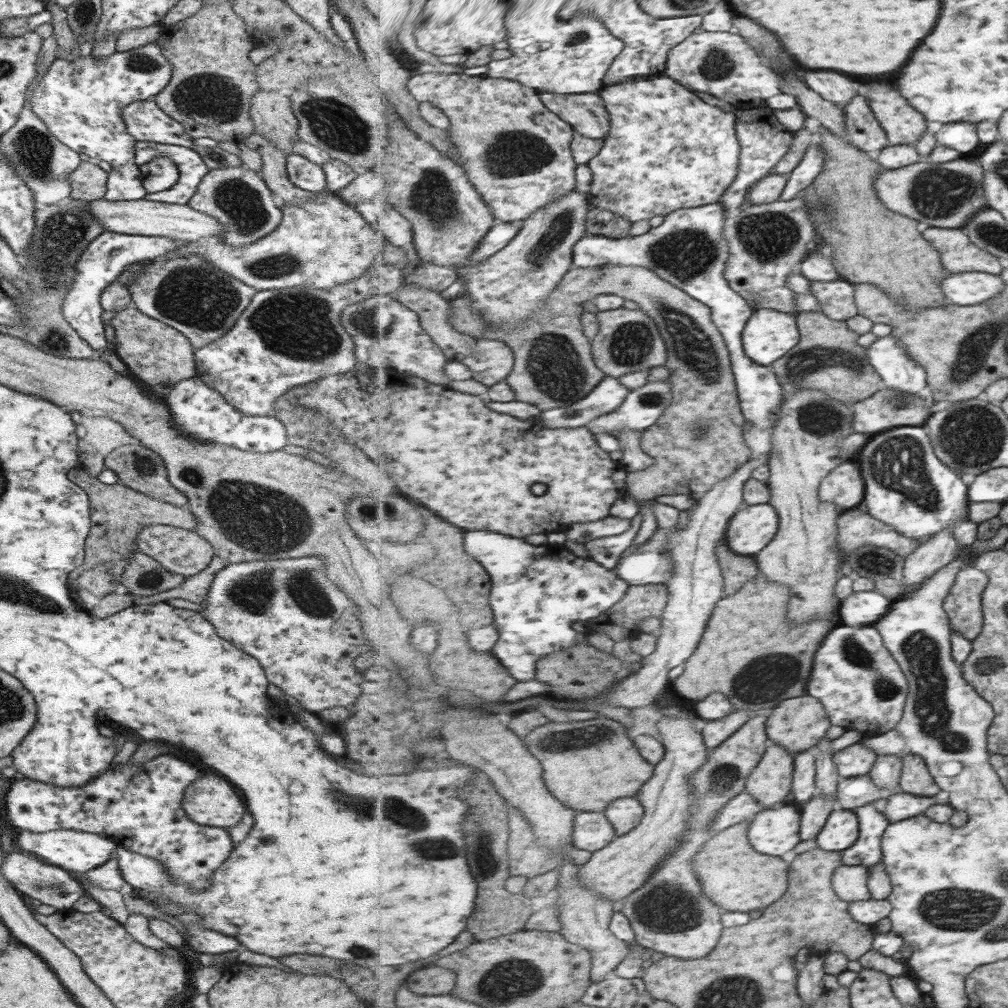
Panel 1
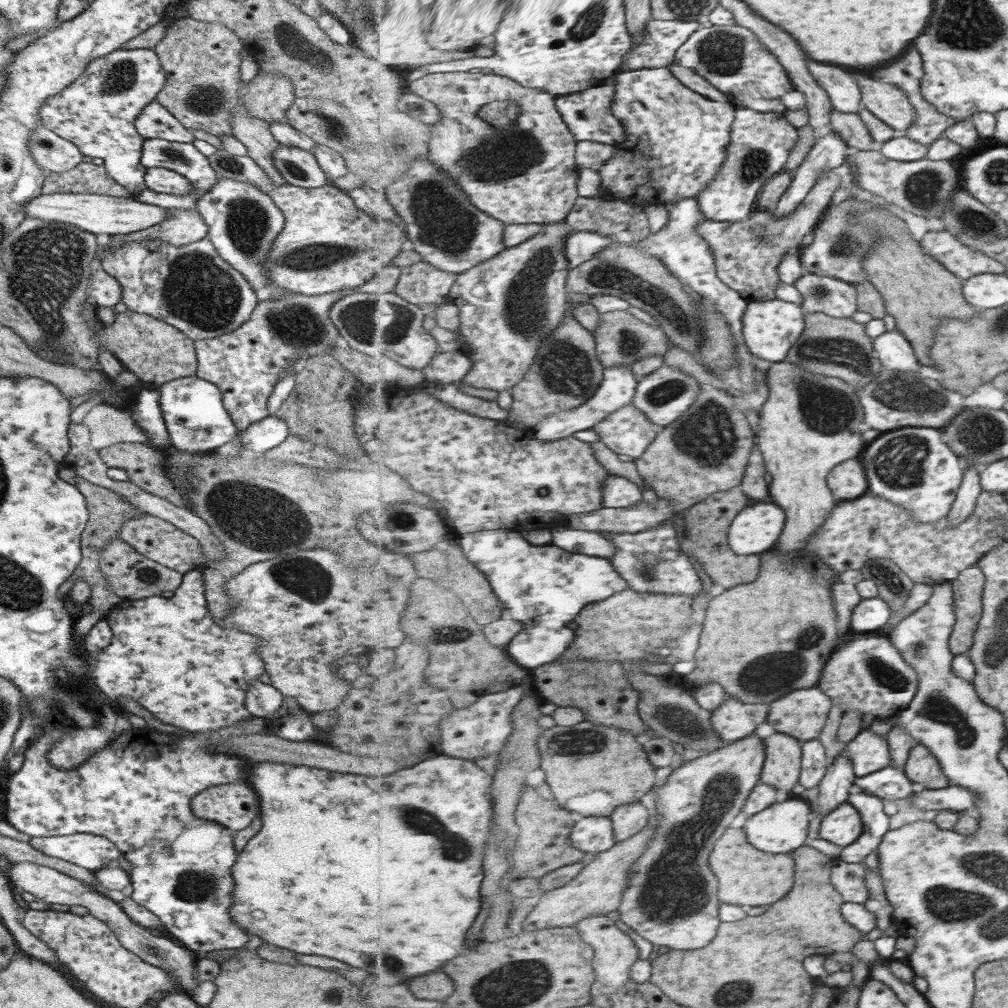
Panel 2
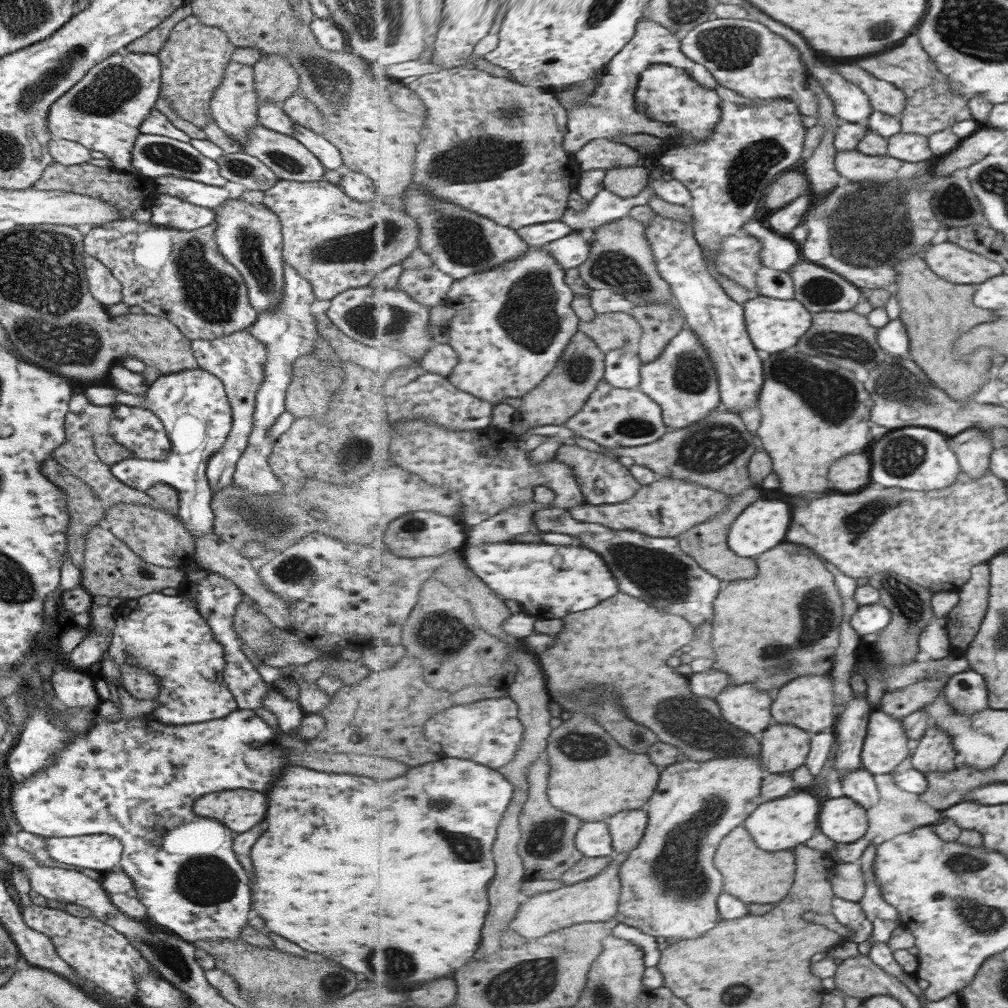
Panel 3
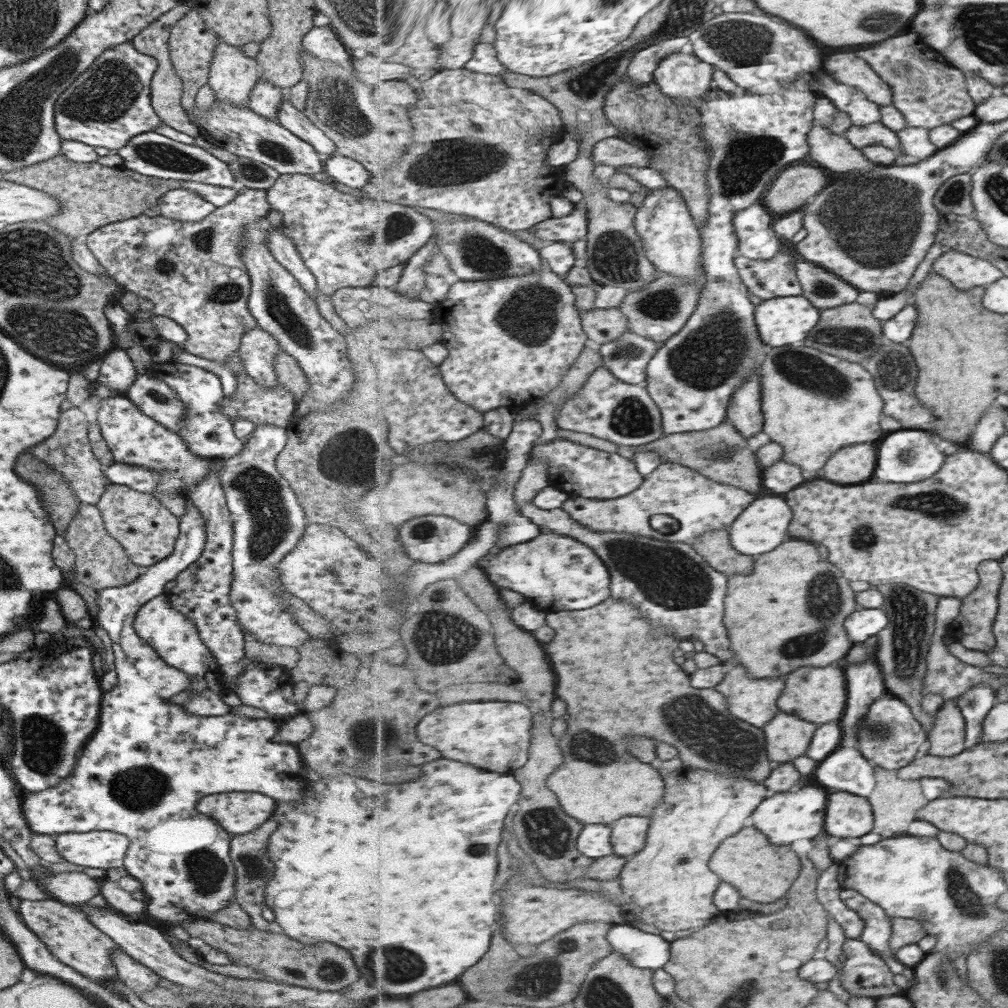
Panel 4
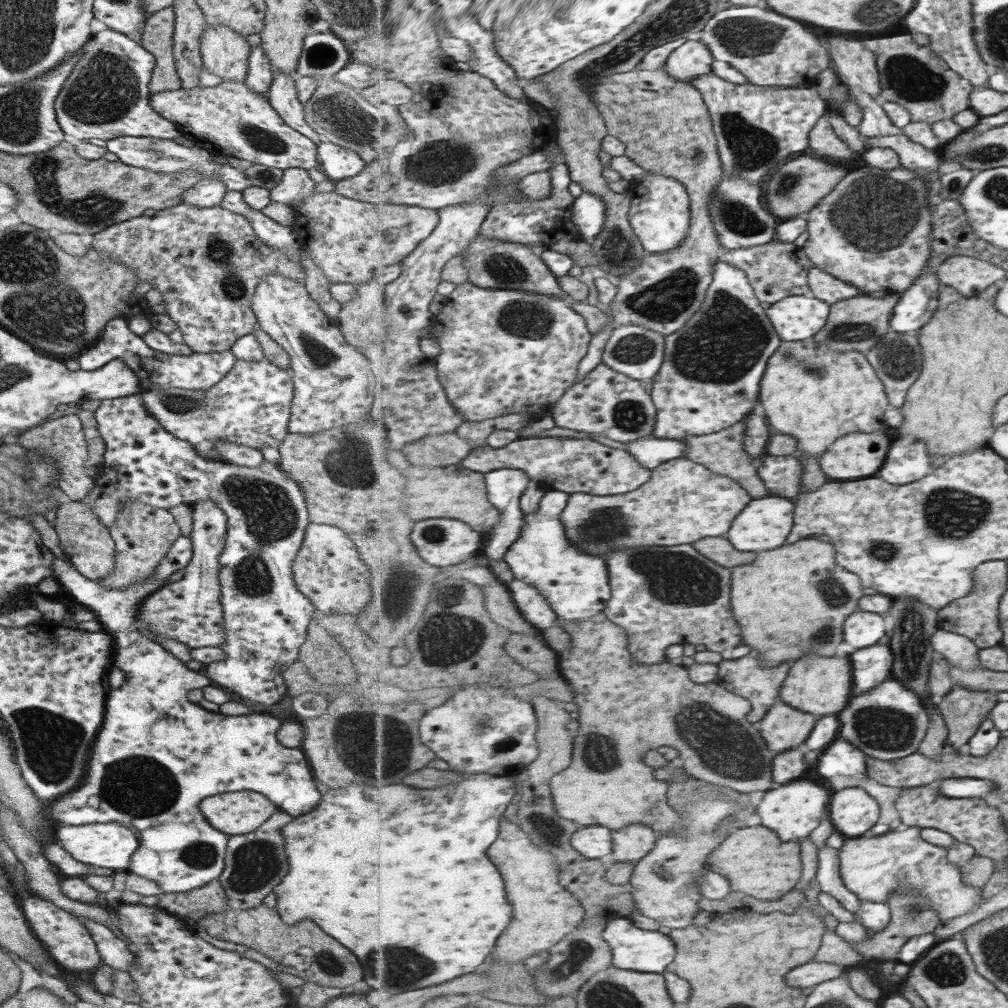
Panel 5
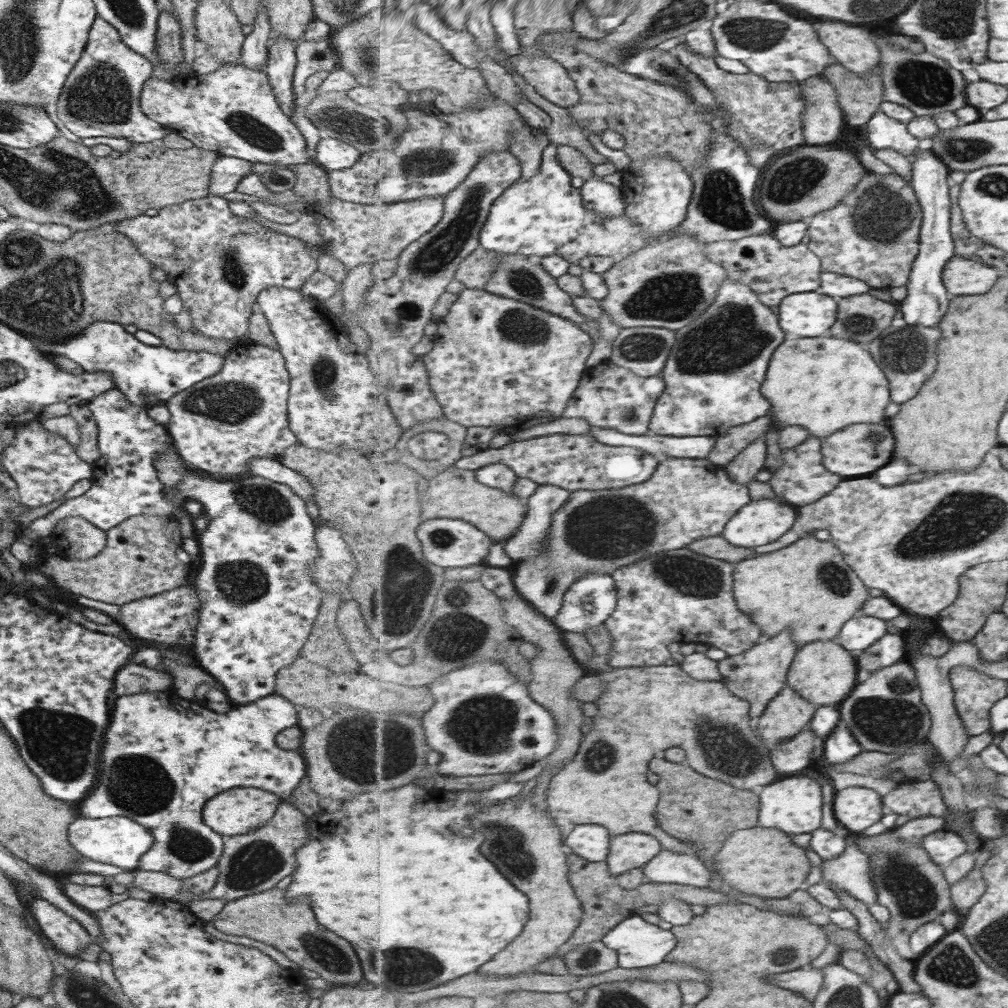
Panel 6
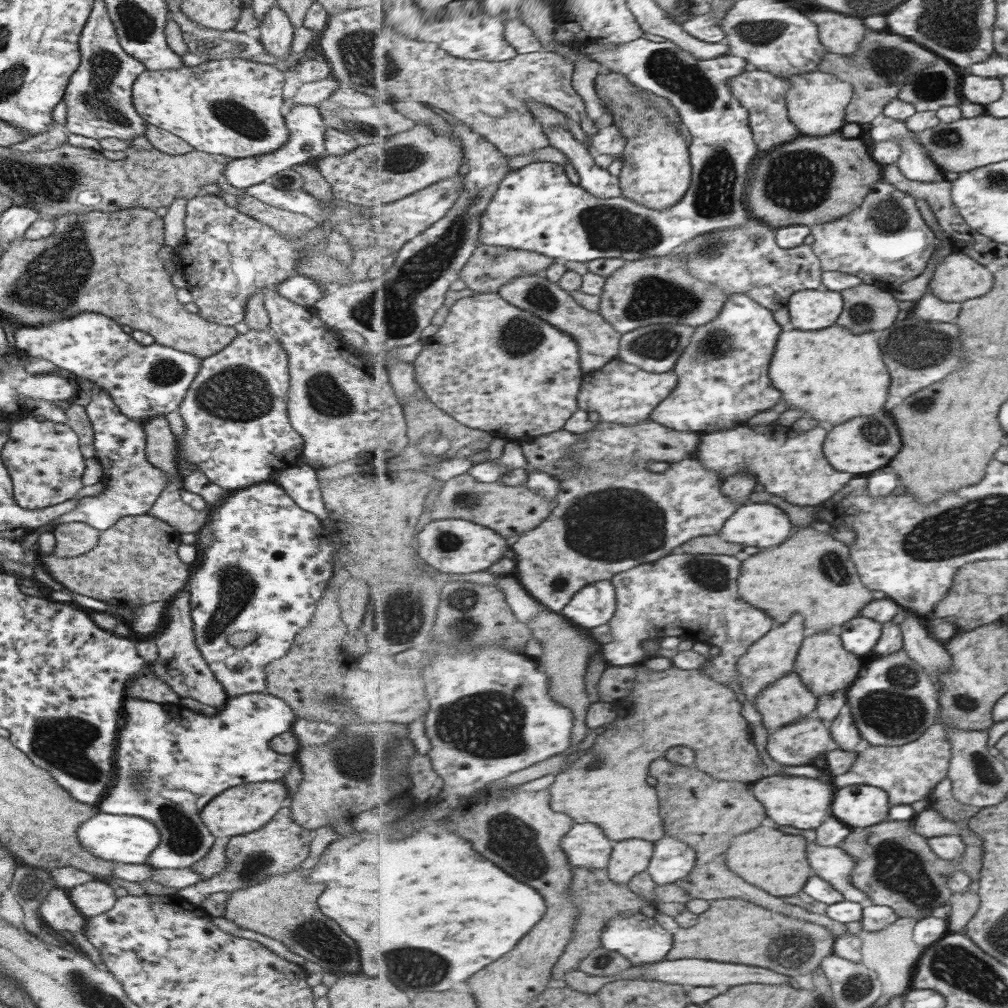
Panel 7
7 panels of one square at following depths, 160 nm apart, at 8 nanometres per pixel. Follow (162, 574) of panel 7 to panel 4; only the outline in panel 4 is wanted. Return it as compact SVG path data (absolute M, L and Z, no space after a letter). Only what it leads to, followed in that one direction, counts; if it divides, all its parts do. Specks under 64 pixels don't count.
M111 483L106 486L99 500L94 504L100 512L105 530L114 538L124 550L127 558L135 565L146 568L163 560L173 550L175 539L179 534L178 517L173 516L152 493L142 493L123 485Z

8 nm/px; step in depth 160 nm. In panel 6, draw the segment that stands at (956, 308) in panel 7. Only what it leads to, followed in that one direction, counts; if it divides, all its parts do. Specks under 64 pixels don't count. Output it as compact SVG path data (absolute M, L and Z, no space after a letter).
M933 150L917 151L912 158L911 185L916 193L916 199L923 207L922 246L918 259L907 286L907 296L901 301L900 315L912 325L938 326L944 316L950 311L953 296L947 290L942 276L947 264L955 257L955 239L952 235L952 203L950 200L949 175L950 169L943 163Z

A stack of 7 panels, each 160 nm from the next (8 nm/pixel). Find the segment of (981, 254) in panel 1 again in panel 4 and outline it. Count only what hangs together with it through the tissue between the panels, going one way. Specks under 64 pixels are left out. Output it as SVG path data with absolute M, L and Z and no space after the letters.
M957 249L941 254L933 264L933 273L948 278L962 290L986 287L1004 277L995 264Z

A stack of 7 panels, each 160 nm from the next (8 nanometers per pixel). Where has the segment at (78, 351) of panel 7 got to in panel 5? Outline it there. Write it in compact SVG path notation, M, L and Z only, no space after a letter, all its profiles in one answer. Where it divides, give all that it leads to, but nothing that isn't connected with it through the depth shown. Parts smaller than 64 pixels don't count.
M115 317L106 322L97 340L87 348L79 352L77 361L79 368L84 371L94 371L101 368L106 362L120 360L132 371L137 378L140 390L152 388L178 388L188 390L200 390L218 383L230 371L235 362L231 351L218 353L189 353L188 355L165 354L147 347L141 337L129 331L127 320Z

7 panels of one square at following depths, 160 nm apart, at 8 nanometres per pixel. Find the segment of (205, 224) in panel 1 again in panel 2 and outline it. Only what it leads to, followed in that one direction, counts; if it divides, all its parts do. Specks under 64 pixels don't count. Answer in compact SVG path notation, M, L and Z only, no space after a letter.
M47 194L37 196L35 200L29 200L22 206L22 212L26 218L38 218L39 220L51 220L64 222L97 236L124 235L162 223L170 214L167 208L153 206L137 202L133 197L113 197L97 194Z

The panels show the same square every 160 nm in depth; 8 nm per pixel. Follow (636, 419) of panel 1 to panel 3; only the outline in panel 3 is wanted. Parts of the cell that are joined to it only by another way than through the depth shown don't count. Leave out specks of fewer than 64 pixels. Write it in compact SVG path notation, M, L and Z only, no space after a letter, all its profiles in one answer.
M686 324L671 340L658 359L642 365L642 381L639 389L662 406L664 420L671 430L687 428L701 422L723 405L715 363L708 348L689 324Z

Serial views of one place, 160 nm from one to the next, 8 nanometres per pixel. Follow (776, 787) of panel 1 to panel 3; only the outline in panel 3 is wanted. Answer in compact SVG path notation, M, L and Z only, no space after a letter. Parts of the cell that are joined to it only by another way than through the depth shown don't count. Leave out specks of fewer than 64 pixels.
M773 724L760 735L761 764L767 774L791 773L806 764L813 734L792 724Z

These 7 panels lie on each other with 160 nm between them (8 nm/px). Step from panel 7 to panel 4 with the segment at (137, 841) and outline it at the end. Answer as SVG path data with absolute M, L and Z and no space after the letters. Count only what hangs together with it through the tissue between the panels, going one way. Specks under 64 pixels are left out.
M113 831L66 832L54 835L62 860L89 868L119 868L128 838Z

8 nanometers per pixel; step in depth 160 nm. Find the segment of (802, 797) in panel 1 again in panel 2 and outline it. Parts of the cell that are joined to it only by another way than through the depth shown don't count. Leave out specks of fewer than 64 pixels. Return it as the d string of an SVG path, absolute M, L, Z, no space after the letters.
M819 739L804 742L800 784L808 788L819 786L830 765L825 746Z

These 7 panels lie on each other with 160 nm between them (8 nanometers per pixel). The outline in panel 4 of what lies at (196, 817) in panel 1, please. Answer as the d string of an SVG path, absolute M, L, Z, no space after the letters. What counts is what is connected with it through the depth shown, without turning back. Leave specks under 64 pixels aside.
M229 792L202 796L195 810L211 816L230 835L242 835L271 818L275 807L274 800L257 792Z

